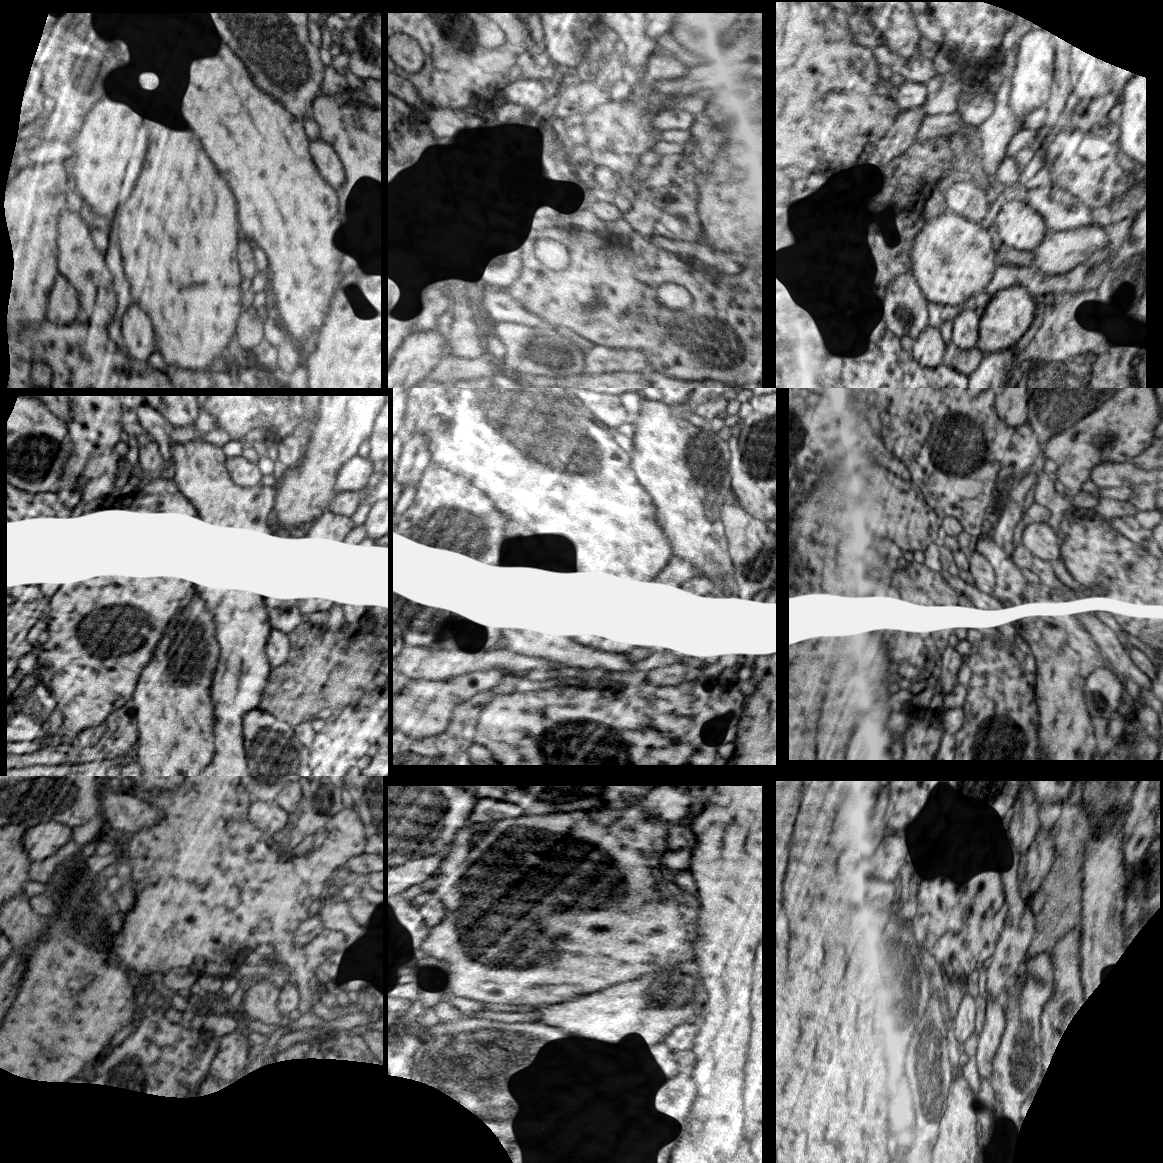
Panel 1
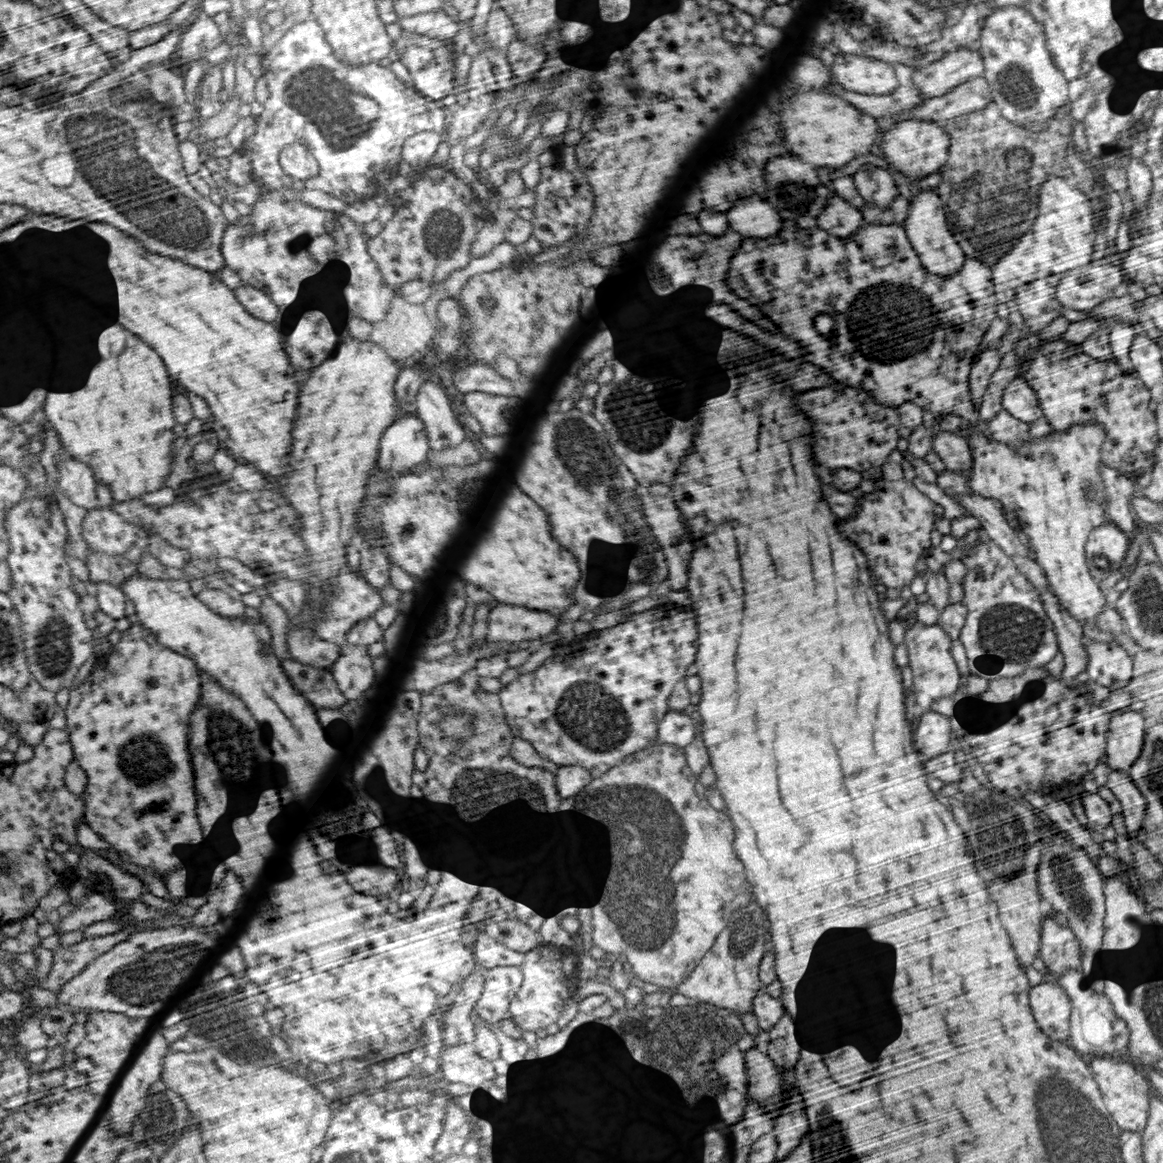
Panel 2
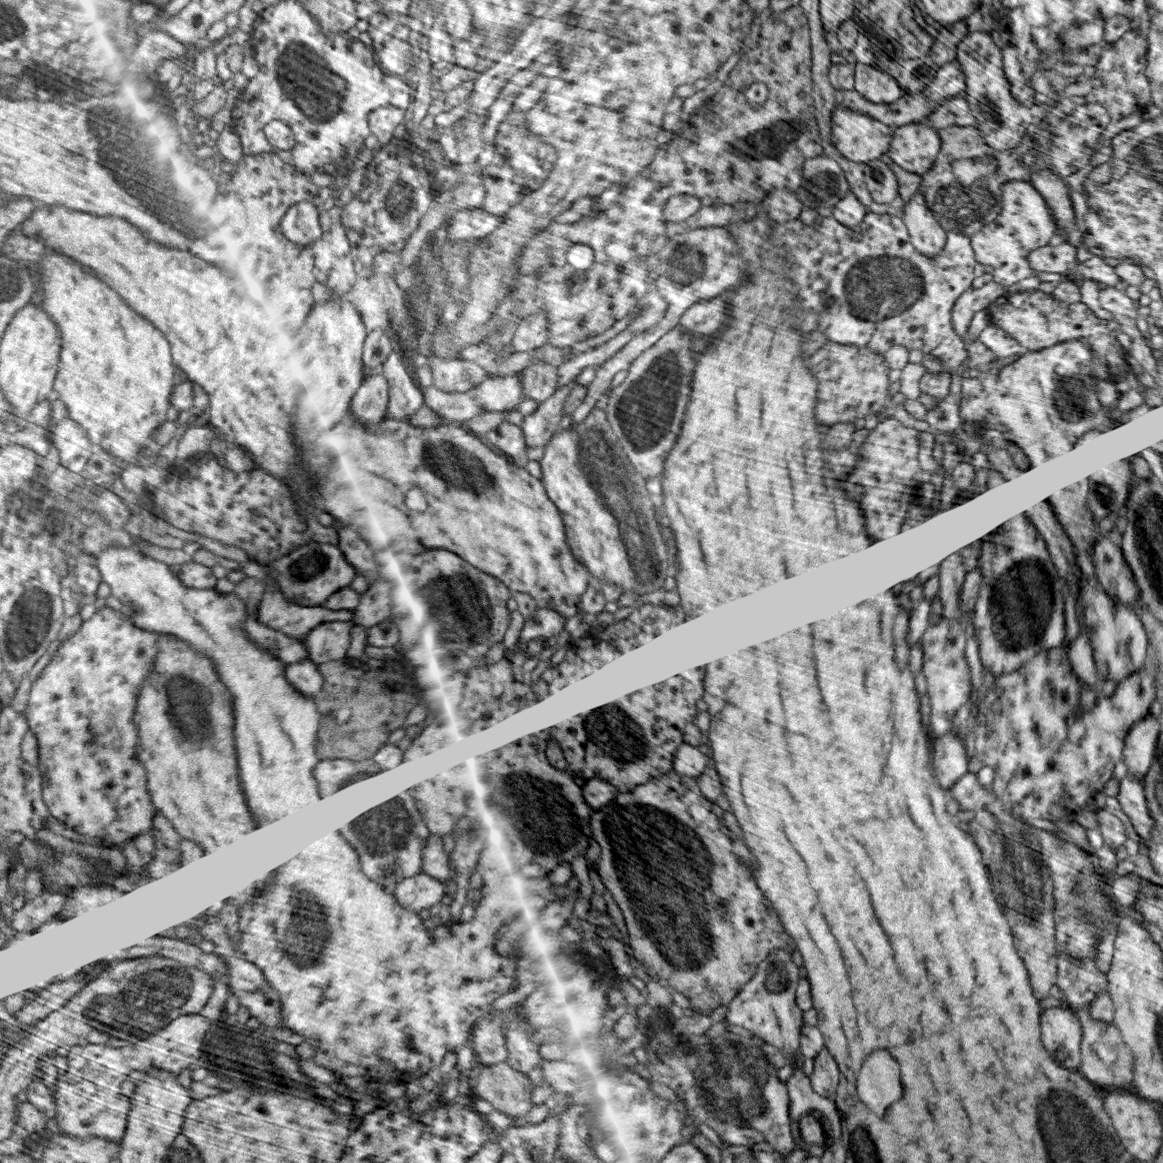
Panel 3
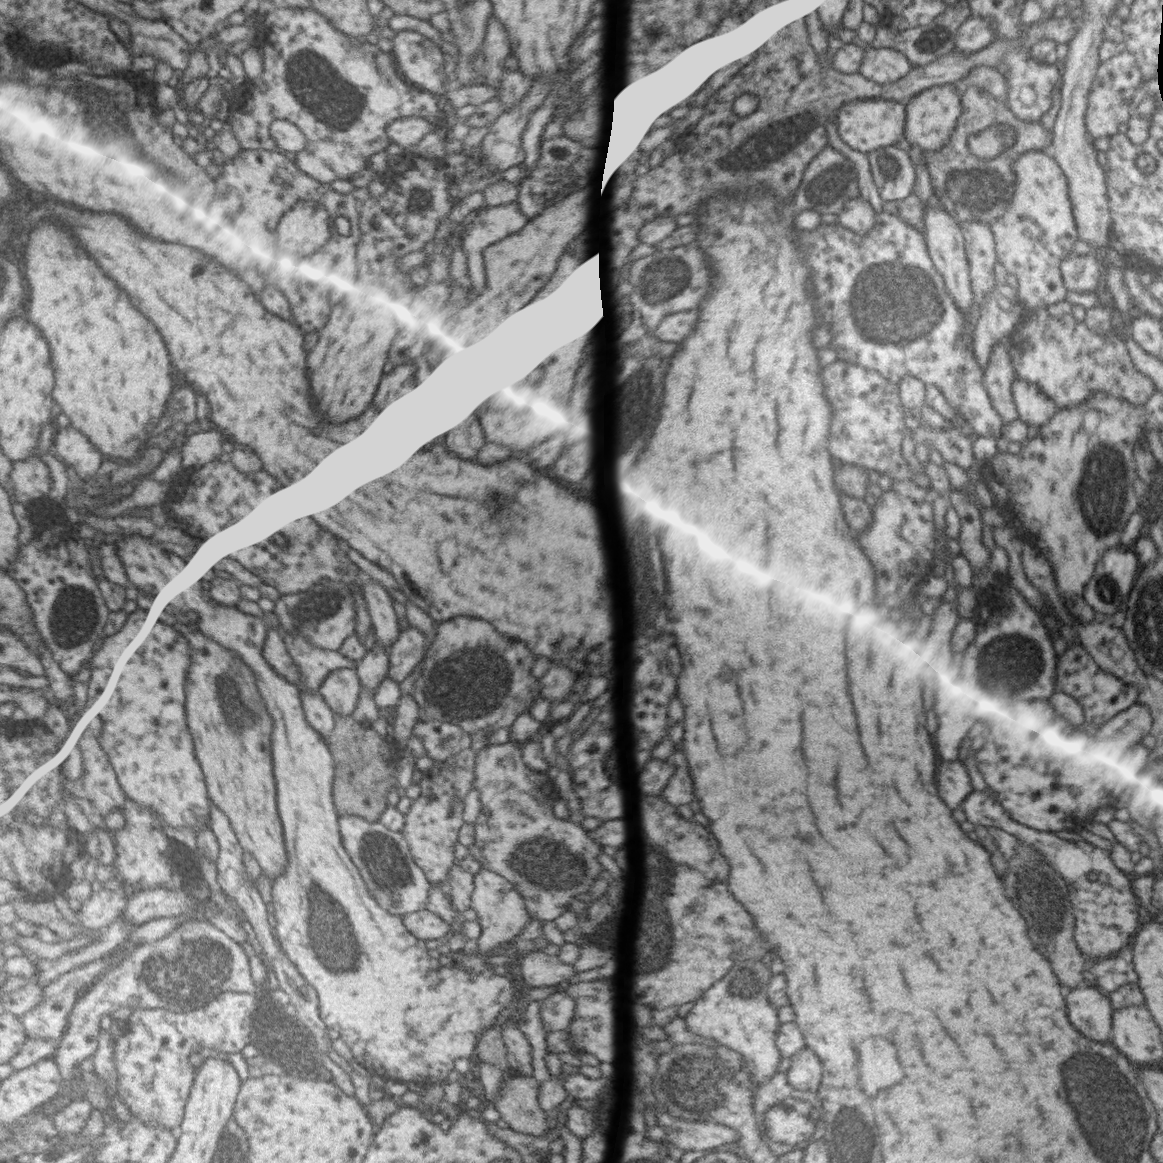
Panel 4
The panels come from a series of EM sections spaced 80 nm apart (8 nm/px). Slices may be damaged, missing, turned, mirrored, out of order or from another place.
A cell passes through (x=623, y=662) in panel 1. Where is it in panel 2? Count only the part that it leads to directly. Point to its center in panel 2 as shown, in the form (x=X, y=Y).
(x=510, y=624)

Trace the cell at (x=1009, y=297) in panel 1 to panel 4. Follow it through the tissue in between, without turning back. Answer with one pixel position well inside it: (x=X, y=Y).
(x=929, y=118)

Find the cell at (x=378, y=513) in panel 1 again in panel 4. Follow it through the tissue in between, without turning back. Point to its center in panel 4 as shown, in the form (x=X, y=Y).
(x=376, y=667)

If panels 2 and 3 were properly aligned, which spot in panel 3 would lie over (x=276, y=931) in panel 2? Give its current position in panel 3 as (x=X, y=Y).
(x=307, y=961)

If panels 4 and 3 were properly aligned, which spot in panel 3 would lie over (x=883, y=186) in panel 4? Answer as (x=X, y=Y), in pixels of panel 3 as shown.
(x=877, y=193)

